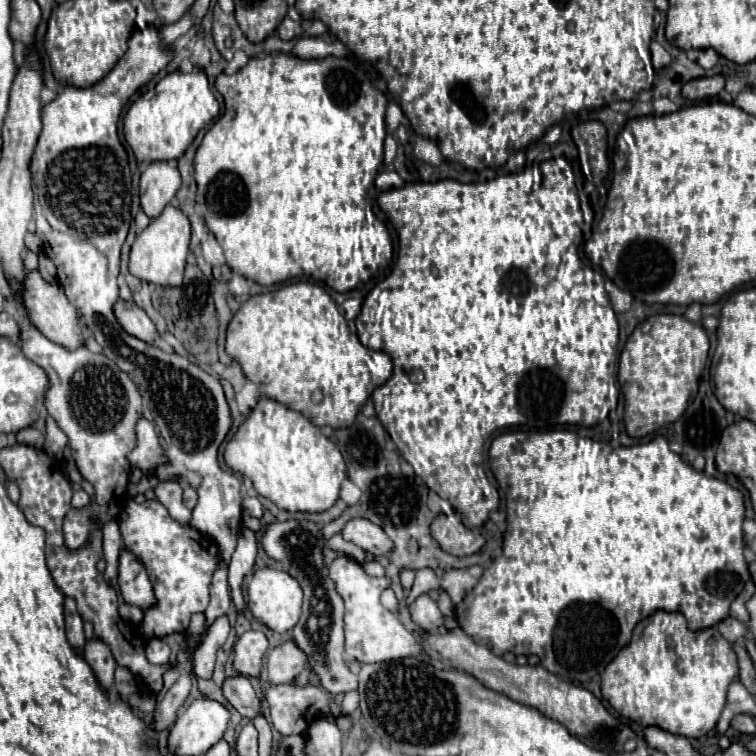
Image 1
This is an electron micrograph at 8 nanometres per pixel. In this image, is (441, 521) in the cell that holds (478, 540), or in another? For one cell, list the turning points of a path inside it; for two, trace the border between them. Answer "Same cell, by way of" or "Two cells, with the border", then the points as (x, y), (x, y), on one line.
Same cell, by way of (471, 548), (454, 532)

